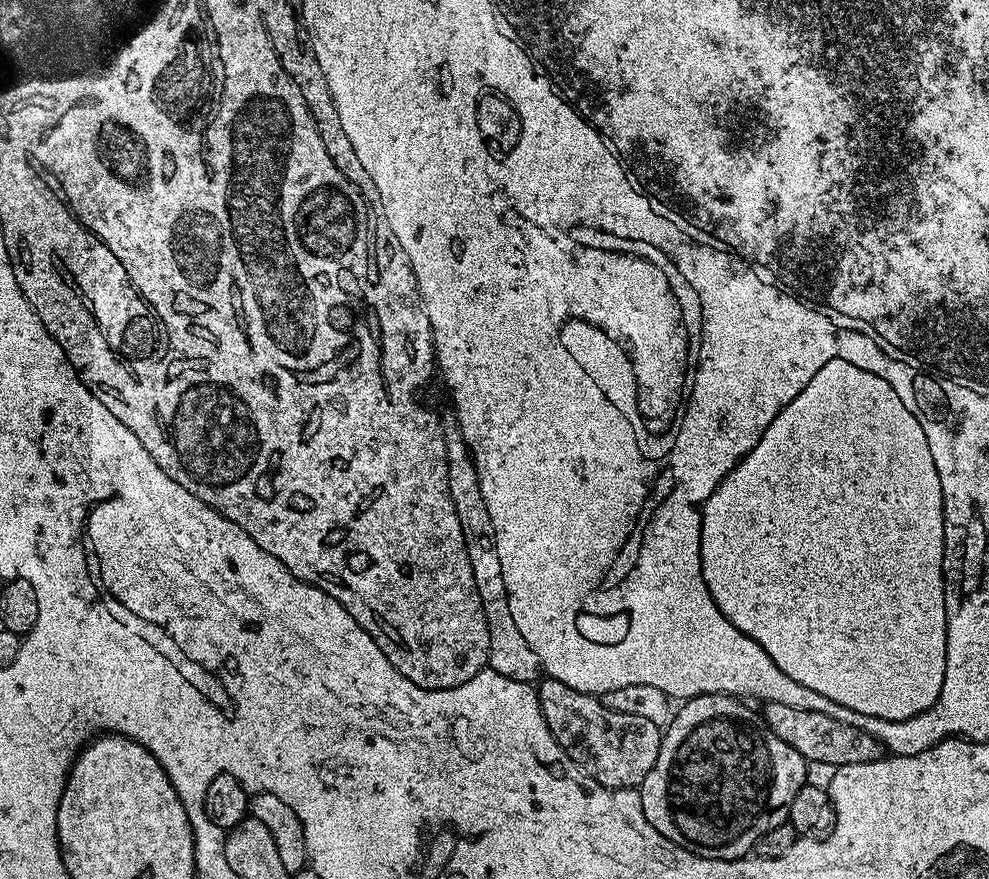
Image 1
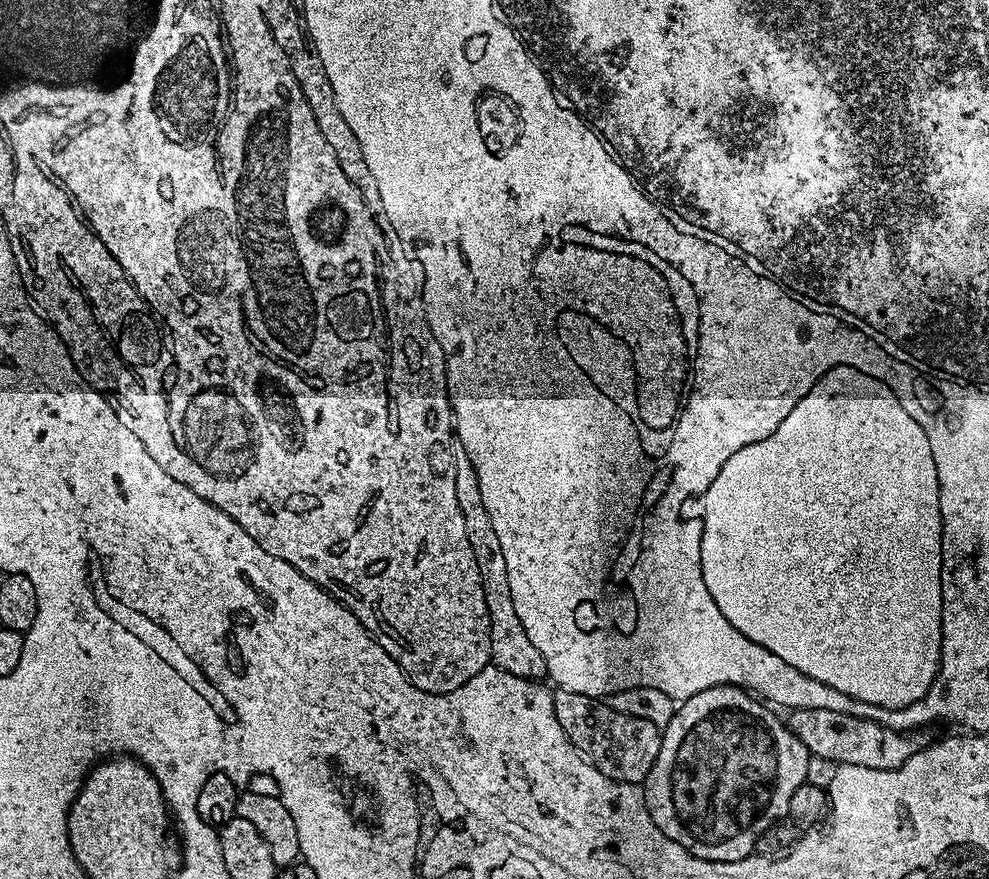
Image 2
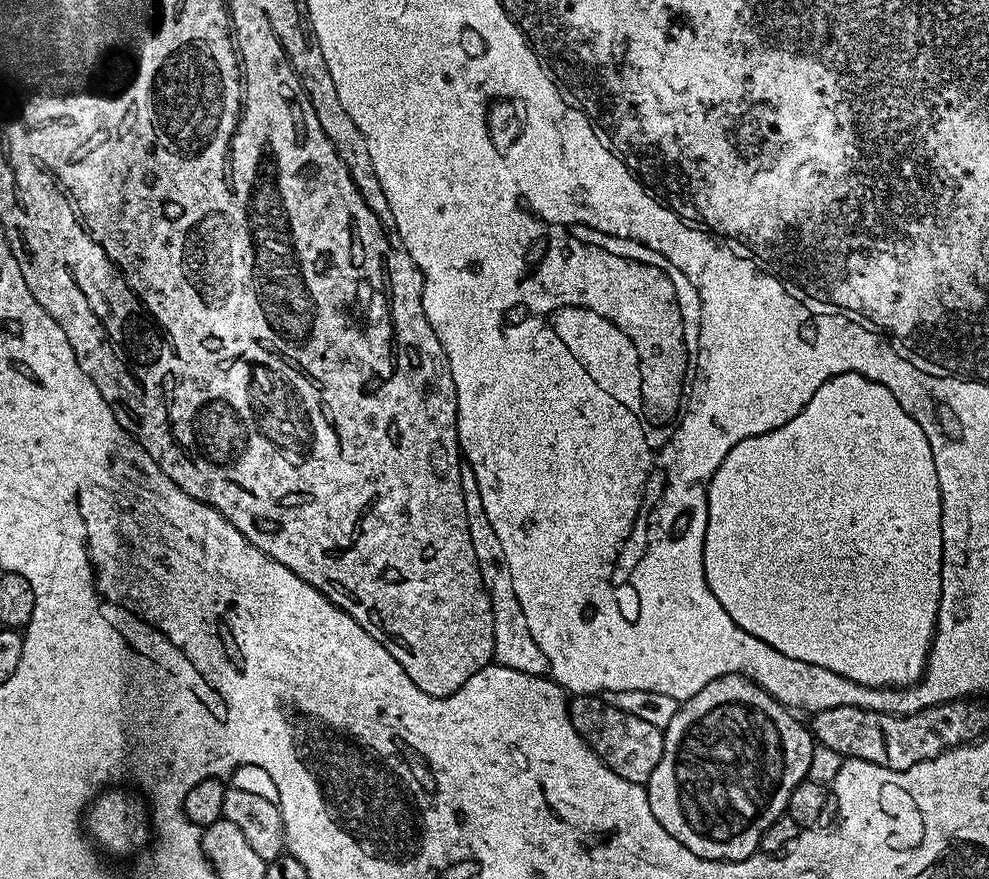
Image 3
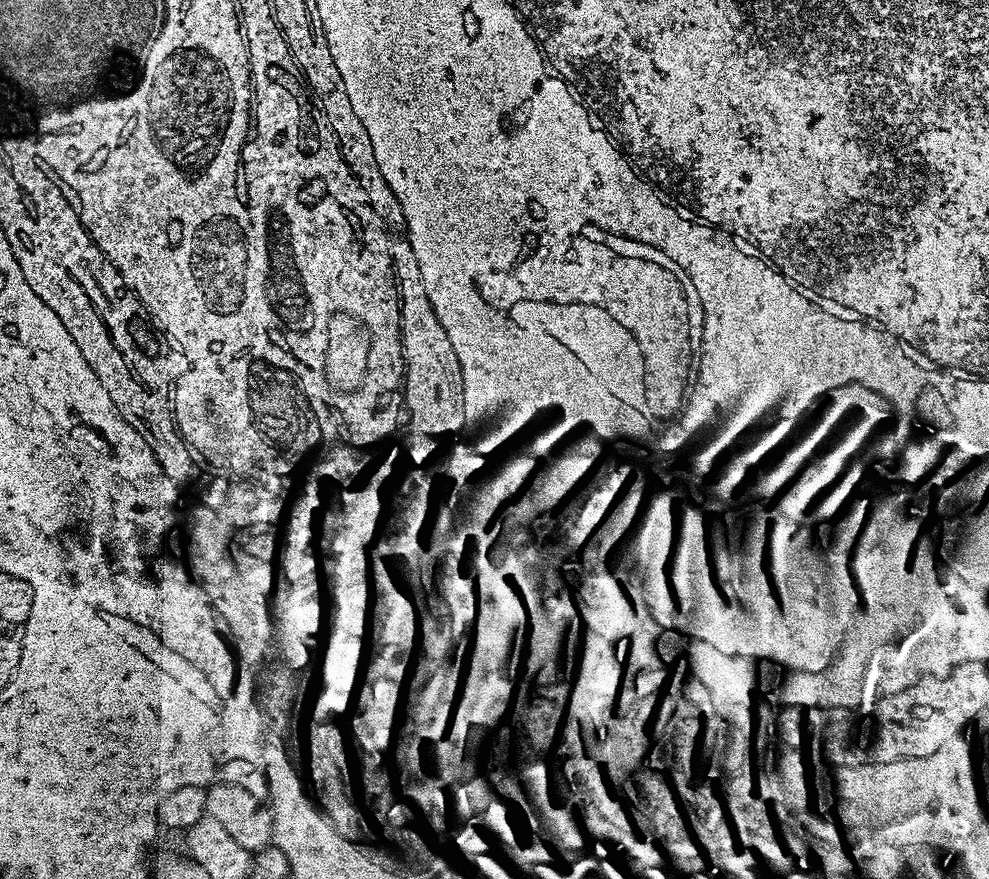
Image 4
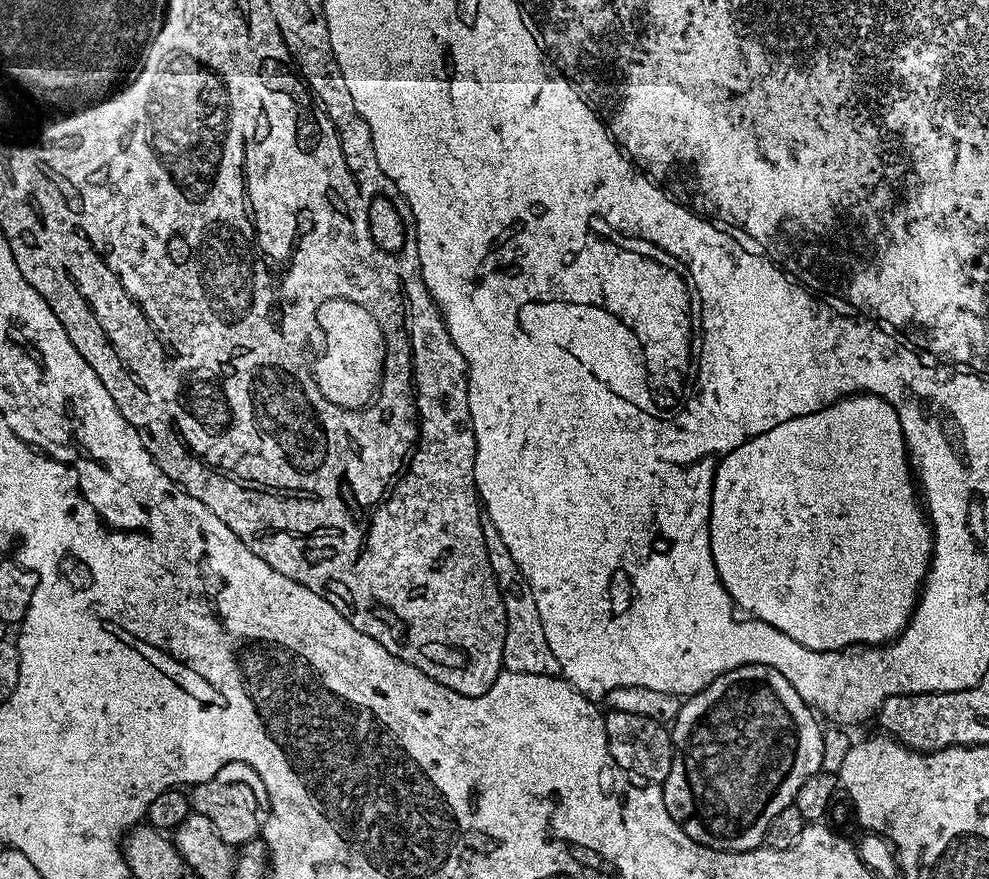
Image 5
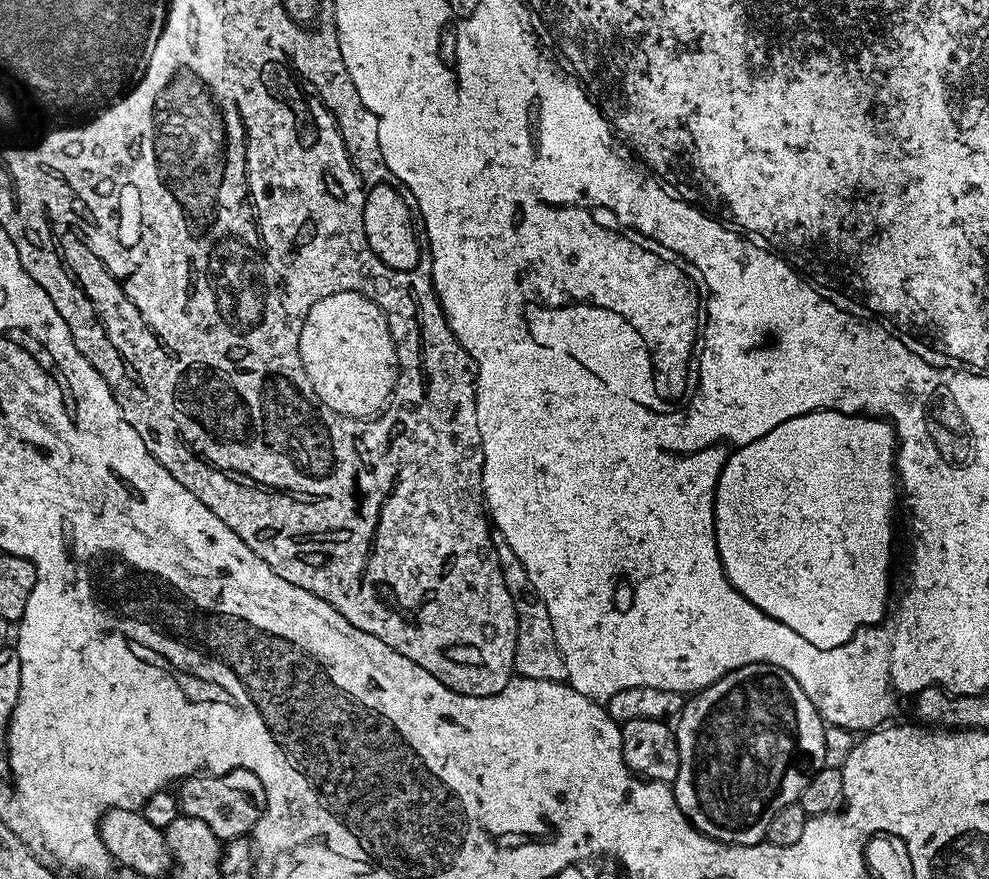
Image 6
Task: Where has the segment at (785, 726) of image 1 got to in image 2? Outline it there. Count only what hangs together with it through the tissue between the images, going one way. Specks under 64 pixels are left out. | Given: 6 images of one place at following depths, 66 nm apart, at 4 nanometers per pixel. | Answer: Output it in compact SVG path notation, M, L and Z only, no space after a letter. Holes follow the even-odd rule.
M793 708L787 713L786 723L788 729L794 733L806 746L809 757L817 756L826 758L837 764L849 764L850 766L870 766L870 770L894 770L902 766L914 754L918 754L922 749L927 748L930 737L924 730L901 730L892 728L889 732L884 732L884 728L876 728L876 724L864 724L864 720L852 720L852 714L847 716L836 716L836 712L824 712L814 708Z

